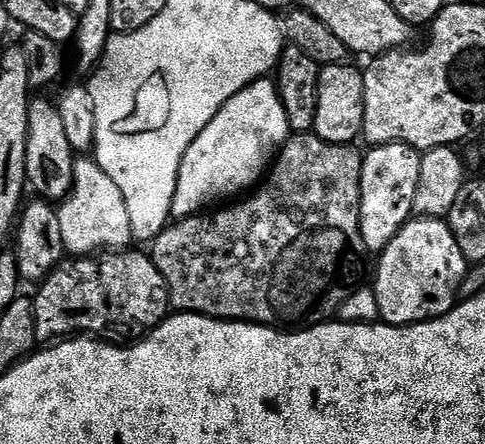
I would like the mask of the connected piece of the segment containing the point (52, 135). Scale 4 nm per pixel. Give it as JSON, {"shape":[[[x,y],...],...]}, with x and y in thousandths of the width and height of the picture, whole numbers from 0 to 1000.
{"shape":[[[76,212],[60,227],[60,282],[52,329],[52,401],[78,444],[103,455],[124,455],[151,426],[151,365],[155,345],[138,320],[138,291],[107,223]]]}

